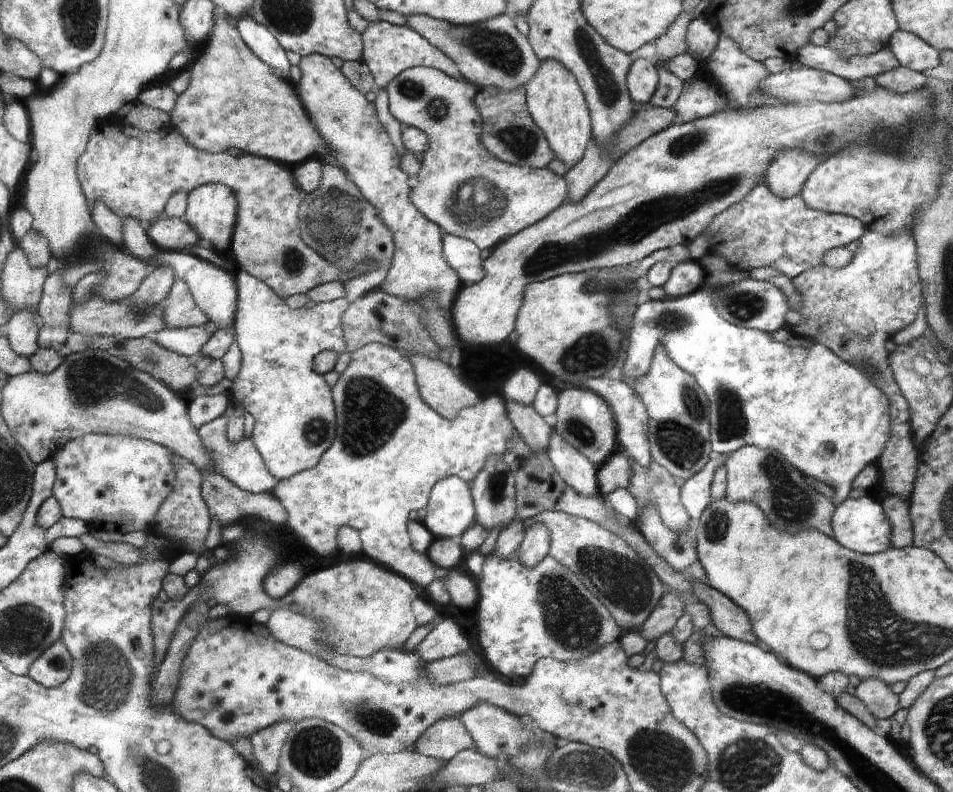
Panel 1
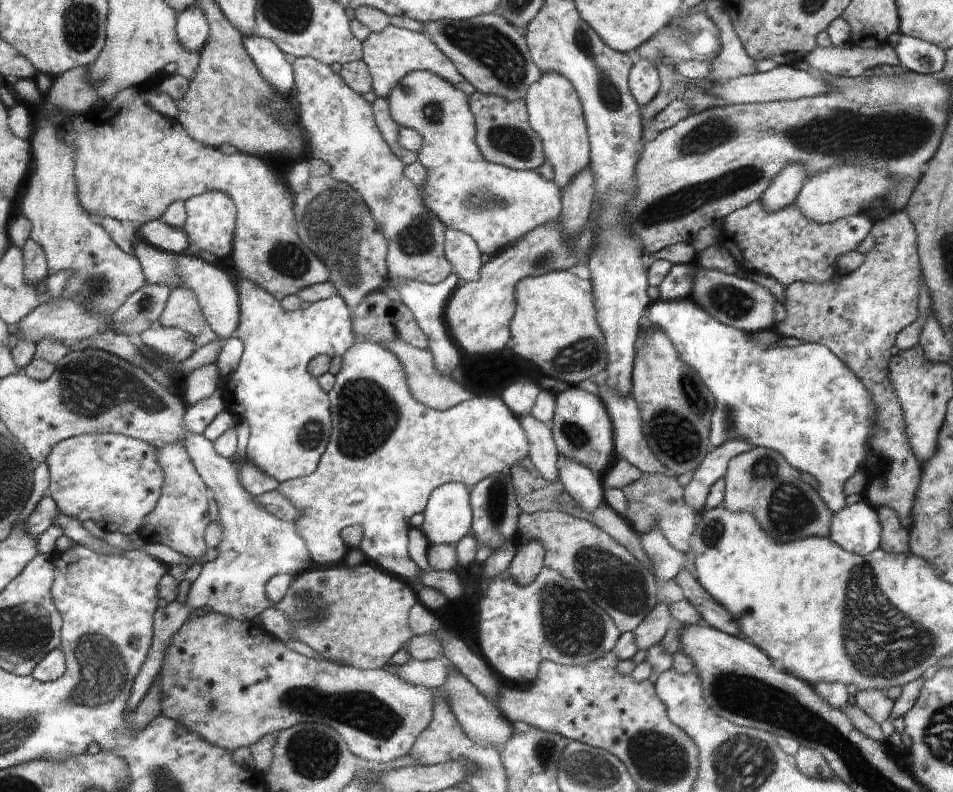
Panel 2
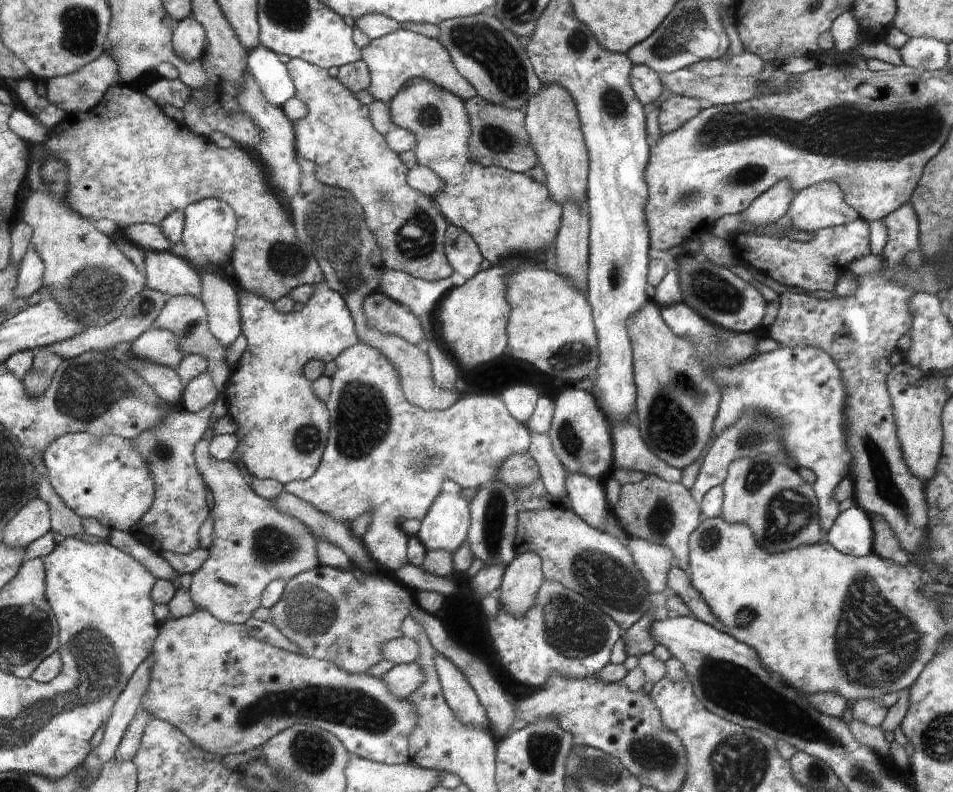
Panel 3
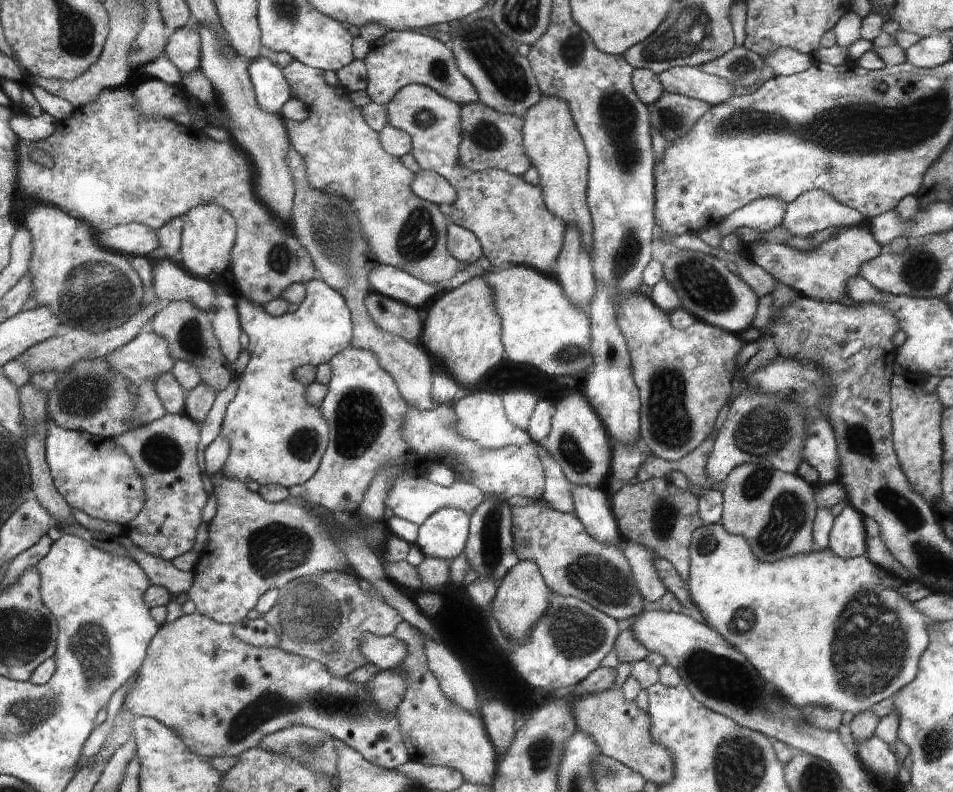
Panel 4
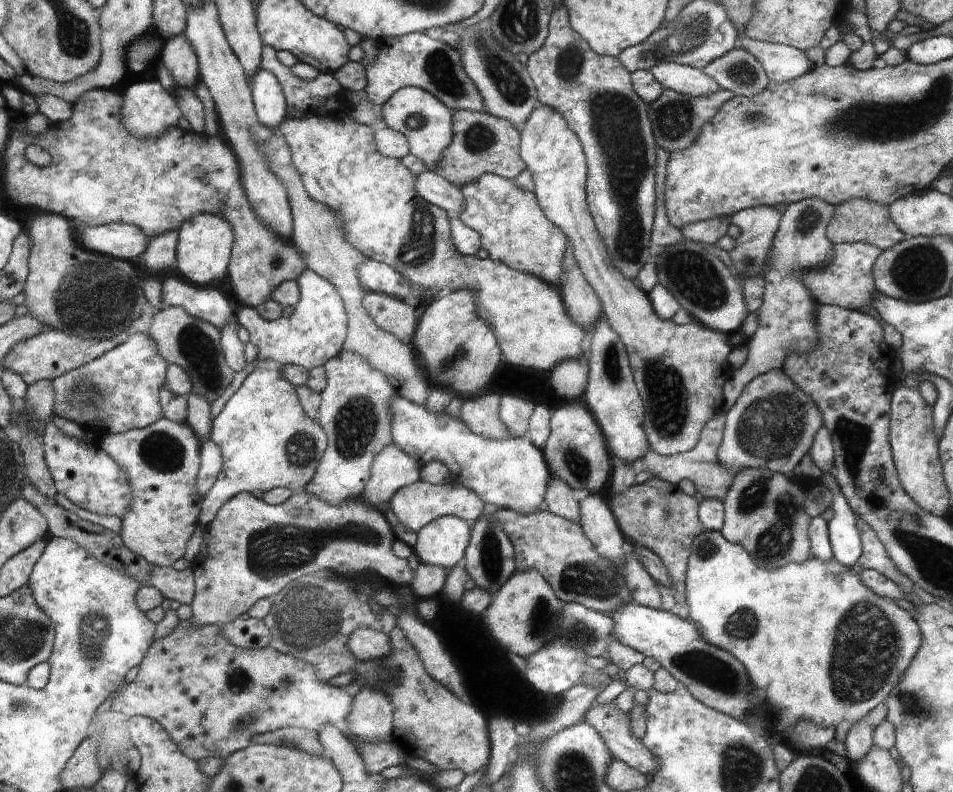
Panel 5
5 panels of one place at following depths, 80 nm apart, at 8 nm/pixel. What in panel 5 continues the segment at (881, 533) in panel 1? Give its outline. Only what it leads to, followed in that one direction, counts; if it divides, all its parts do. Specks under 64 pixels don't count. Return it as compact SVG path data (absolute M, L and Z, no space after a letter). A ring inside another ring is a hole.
M834 472L824 473L820 482L824 483L835 495L831 504L834 517L829 521L829 536L834 558L843 565L854 566L863 556L862 533L858 527L858 514L844 498Z

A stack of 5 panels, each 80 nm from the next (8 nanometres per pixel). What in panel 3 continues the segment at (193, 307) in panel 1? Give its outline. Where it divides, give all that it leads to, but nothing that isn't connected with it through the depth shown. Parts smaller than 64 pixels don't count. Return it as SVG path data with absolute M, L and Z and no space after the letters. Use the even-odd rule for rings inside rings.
M194 295L171 296L166 301L164 308L153 322L152 328L170 330L175 333L179 341L179 349L186 355L197 354L207 360L207 370L214 381L219 394L224 393L228 384L231 368L225 361L225 346L210 332L207 321L207 312L202 301Z

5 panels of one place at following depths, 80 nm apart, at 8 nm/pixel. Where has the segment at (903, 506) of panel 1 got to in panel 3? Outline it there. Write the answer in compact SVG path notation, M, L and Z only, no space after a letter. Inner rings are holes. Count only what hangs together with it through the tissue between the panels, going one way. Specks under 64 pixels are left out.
M871 515L870 517L875 529L874 553L901 565L908 564L910 556L897 539L896 533L888 521L880 515Z

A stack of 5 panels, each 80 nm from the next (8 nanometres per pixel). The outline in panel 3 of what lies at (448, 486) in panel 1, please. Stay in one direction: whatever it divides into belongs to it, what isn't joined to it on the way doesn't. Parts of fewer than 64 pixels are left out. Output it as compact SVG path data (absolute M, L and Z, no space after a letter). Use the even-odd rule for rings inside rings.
M447 480L442 486L442 494L431 504L427 516L421 520L421 529L417 537L428 551L450 551L453 554L458 550L466 534L470 534L471 509L470 501L463 492L464 488L454 481Z

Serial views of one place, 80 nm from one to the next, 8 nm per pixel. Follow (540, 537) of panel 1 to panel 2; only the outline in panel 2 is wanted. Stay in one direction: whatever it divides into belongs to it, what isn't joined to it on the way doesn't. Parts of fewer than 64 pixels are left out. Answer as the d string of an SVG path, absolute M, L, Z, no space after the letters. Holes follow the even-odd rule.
M530 539L517 548L507 571L521 585L533 582L536 575L543 569L546 560L543 542Z

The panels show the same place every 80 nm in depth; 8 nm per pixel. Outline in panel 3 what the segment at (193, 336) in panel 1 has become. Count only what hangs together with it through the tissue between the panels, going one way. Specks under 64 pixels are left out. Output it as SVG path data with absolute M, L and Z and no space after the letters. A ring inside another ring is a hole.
M150 328L143 332L130 345L129 353L135 359L175 369L182 362L185 354L179 349L179 341L170 330Z

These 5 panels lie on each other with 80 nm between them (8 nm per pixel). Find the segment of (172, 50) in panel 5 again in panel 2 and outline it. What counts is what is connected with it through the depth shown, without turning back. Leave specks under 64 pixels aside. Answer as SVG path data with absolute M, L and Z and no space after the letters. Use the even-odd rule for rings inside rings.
M196 4L178 13L176 30L180 42L189 49L199 52L206 44L209 35L208 19Z

